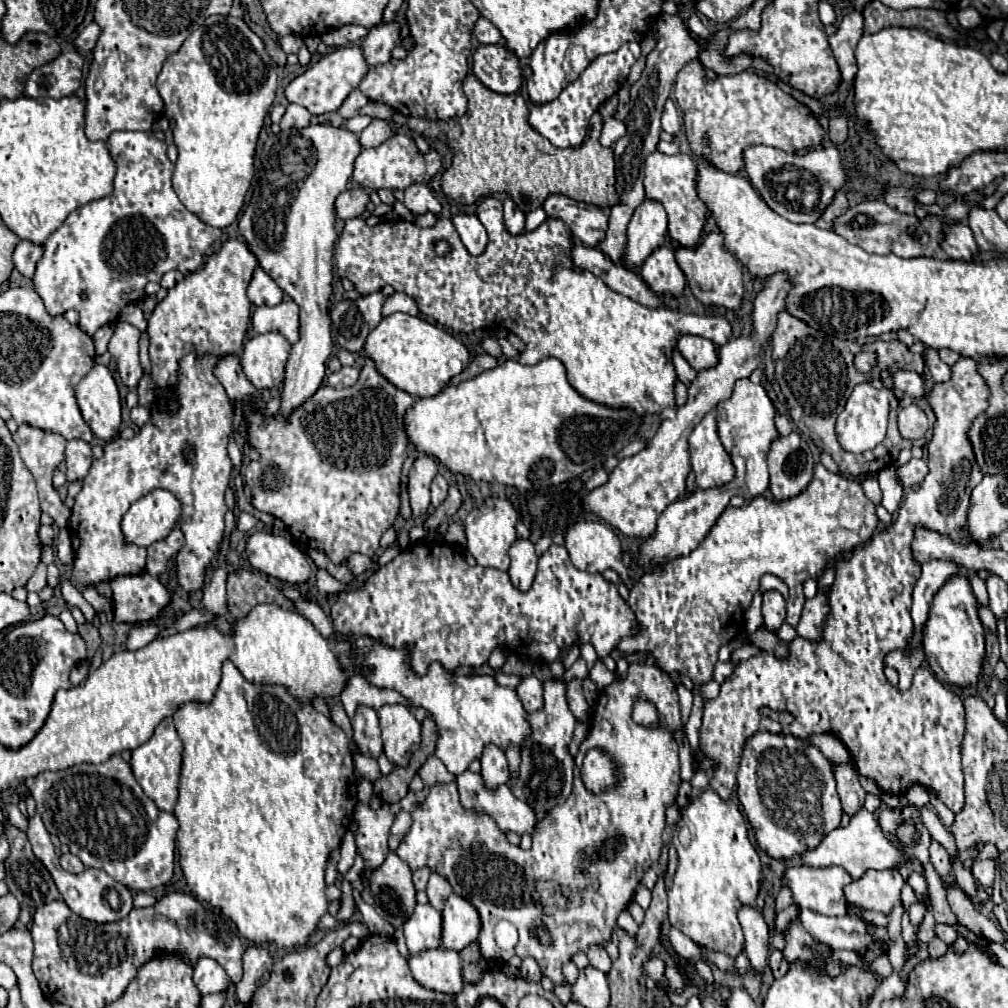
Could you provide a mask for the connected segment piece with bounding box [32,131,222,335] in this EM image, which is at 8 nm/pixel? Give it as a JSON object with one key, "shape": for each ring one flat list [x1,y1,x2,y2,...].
{"shape":[[116,131,106,139,106,147,116,163,112,195,92,201,68,215,64,225,44,243,44,253,32,277,32,285,48,315,64,315,70,307,80,313,80,327,88,335,94,335,102,325,116,323,122,307,138,303,144,297,148,281,160,283,162,275,170,269,180,269,182,273,196,271,204,261,206,249,222,237,222,229,202,223,180,203,172,189,174,163,166,157,166,143,156,139,152,131]]}

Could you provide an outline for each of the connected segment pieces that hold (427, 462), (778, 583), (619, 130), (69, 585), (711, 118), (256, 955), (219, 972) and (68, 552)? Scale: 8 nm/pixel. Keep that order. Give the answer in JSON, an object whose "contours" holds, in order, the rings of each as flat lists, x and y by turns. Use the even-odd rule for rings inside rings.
{"contours":[[[420,455,412,469,410,469,410,481,408,481,408,493,410,493,410,505,414,515,424,515,430,507,430,483,438,475,440,463,430,455]],[[762,577,760,581,760,591,766,593,766,591,780,591,784,597,788,597,788,587,786,583,782,583,782,579,778,577]],[[610,99,602,107,602,115,604,115,604,127,602,127,602,135,600,135,602,147,612,147,626,133,626,125,622,121,614,119,614,109,616,109,616,99]],[[64,577,62,583,60,583,60,591,62,591,62,599,68,603,68,605,76,605,82,609,82,613,86,615,86,621,92,621,96,611,94,607,82,597,82,593,76,589,76,585,70,581,70,577]],[[694,59,680,69,676,77,674,95,678,91,678,105,684,111,684,127,692,153,712,167,738,173,744,167,742,151,750,145,770,145,786,153,800,149,816,149,822,143,824,129,814,113,786,95,774,81,752,71,736,75,708,77,704,65]],[[250,945,244,951,244,977,236,983,236,997,240,1003,248,1003,254,991,270,979,270,959,272,953,266,947]],[[202,957,194,965,194,983,202,995,222,993,232,985,230,977,222,969,222,965,210,957]],[[62,529,60,535,58,535,58,559,60,559,64,565,70,565,72,559,74,559,72,545,70,545,70,537,68,537,68,531,66,531,66,529]]]}

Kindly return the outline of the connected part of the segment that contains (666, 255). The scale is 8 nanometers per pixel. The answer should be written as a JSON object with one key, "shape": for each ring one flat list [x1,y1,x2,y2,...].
{"shape":[[658,247,644,261,640,275,650,285,654,293,670,293,680,295,684,291,686,279,682,269,674,259,674,251,670,247]]}

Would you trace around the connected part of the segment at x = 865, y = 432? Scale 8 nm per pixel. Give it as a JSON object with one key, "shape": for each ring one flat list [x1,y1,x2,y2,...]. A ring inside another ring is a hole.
{"shape":[[860,383,854,387,850,399,846,401,846,407,836,419,836,435,838,443,850,451,850,453,862,453,872,447,876,447,884,437,886,437,886,423,888,423,890,412,890,400,895,397,893,391,886,387,885,389,874,389,868,383]]}

